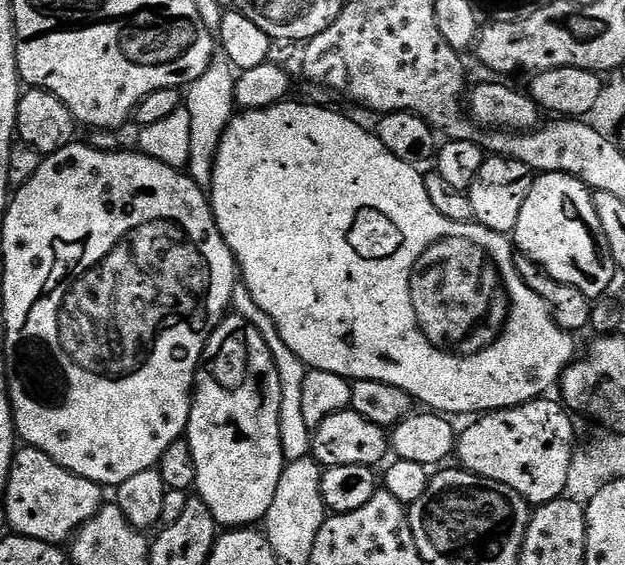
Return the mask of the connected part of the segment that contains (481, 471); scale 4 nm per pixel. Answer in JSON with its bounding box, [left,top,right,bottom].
[455,399,575,506]

